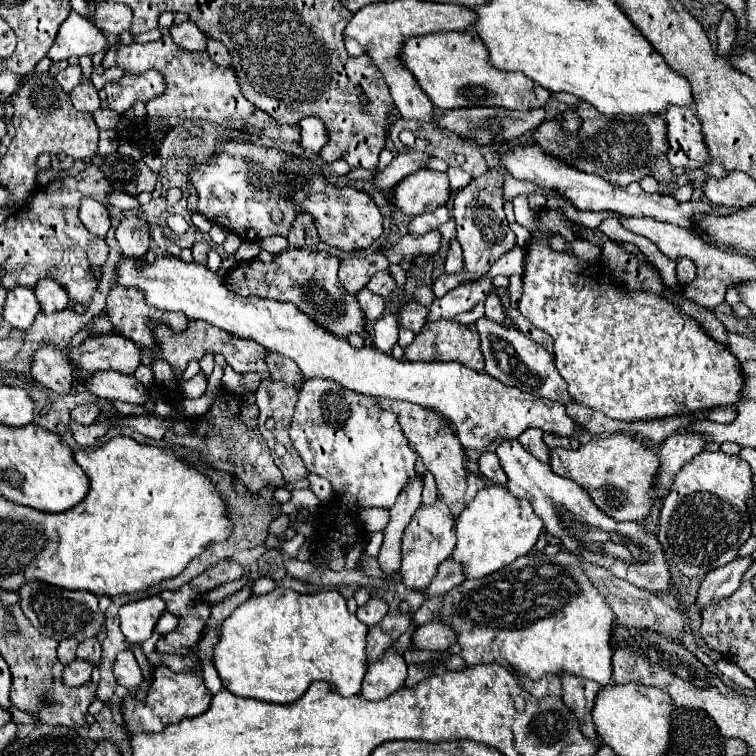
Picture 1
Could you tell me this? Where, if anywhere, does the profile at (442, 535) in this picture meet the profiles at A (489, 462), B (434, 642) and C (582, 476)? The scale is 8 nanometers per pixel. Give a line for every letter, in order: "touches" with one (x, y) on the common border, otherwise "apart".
A: apart
B: apart
C: apart

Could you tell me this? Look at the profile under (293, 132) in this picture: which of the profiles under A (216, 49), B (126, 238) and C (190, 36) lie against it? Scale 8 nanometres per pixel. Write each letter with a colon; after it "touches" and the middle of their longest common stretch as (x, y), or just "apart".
A: touches (215, 63)
B: apart
C: touches (183, 48)

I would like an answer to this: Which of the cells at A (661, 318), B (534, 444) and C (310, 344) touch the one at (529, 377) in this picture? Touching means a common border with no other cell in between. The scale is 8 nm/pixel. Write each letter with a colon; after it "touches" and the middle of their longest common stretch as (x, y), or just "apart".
A: touches (561, 376)
B: apart
C: touches (522, 390)

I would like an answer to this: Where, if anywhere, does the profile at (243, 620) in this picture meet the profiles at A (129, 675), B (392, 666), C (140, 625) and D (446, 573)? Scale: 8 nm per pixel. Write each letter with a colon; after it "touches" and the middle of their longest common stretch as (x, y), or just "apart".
A: apart
B: touches (363, 678)
C: apart
D: apart

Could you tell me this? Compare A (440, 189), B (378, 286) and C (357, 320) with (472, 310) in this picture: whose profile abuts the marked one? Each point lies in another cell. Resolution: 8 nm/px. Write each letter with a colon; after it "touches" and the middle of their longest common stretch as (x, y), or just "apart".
A: apart
B: apart
C: apart

